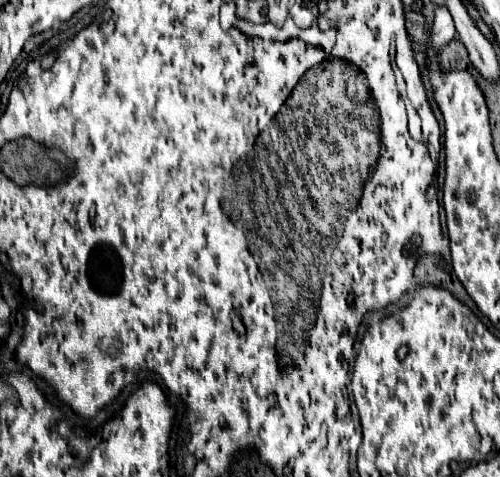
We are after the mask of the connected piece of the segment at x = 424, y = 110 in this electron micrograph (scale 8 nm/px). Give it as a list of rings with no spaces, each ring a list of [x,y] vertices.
[[[427,100],[421,102],[419,112],[421,112],[421,122],[423,122],[423,124],[421,124],[421,134],[423,134],[423,138],[427,138],[429,142],[439,142],[441,130],[437,128],[439,124],[437,124],[437,120],[435,120],[435,116],[433,116],[433,112],[431,112],[431,108],[429,108],[429,104],[427,104]]]

